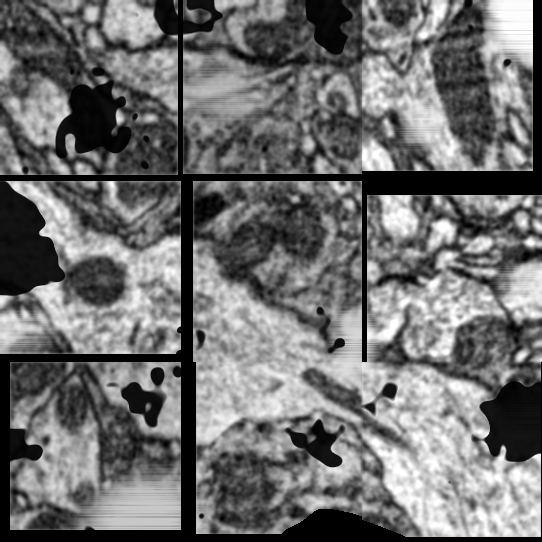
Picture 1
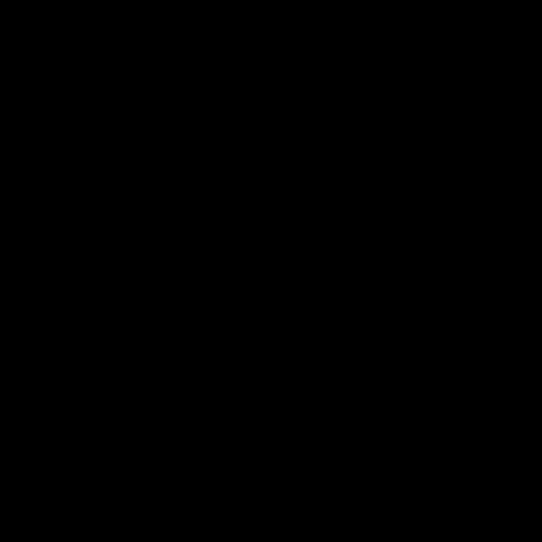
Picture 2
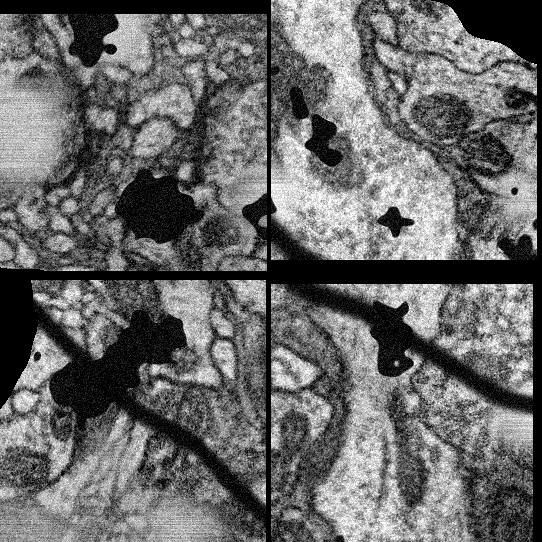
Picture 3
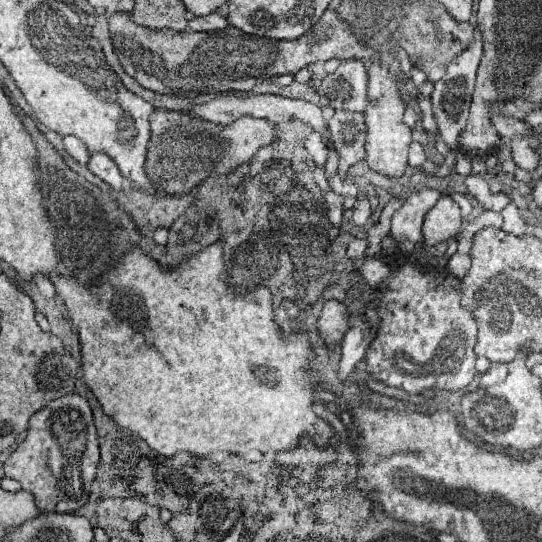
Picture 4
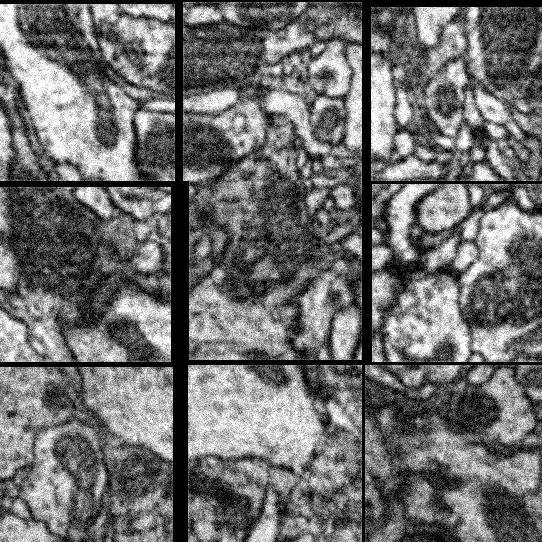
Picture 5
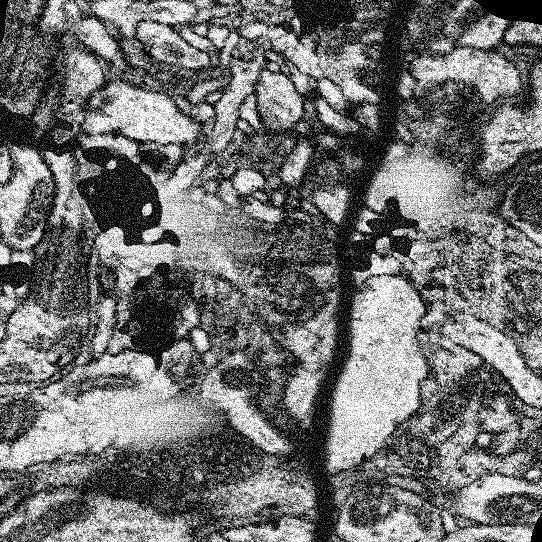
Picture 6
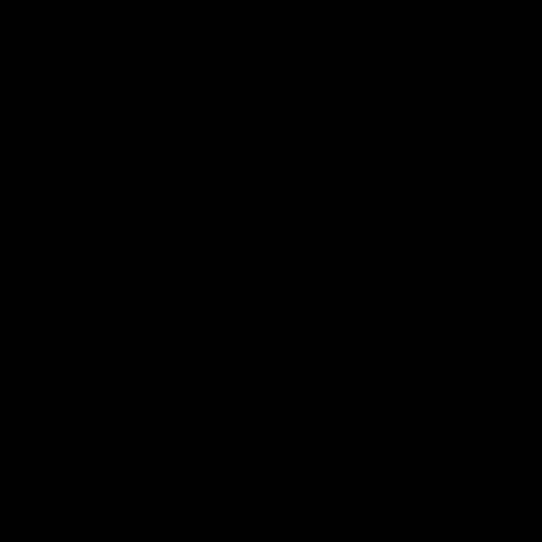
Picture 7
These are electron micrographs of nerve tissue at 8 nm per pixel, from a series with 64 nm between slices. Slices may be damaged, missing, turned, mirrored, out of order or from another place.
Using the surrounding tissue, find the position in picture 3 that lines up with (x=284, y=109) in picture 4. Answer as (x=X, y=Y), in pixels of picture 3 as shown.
(x=123, y=484)

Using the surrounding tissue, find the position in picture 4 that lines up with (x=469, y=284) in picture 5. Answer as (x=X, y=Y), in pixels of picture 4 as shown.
(x=466, y=294)

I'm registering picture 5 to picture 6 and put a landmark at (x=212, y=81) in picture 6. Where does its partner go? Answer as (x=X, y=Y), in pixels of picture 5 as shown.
(x=432, y=145)

